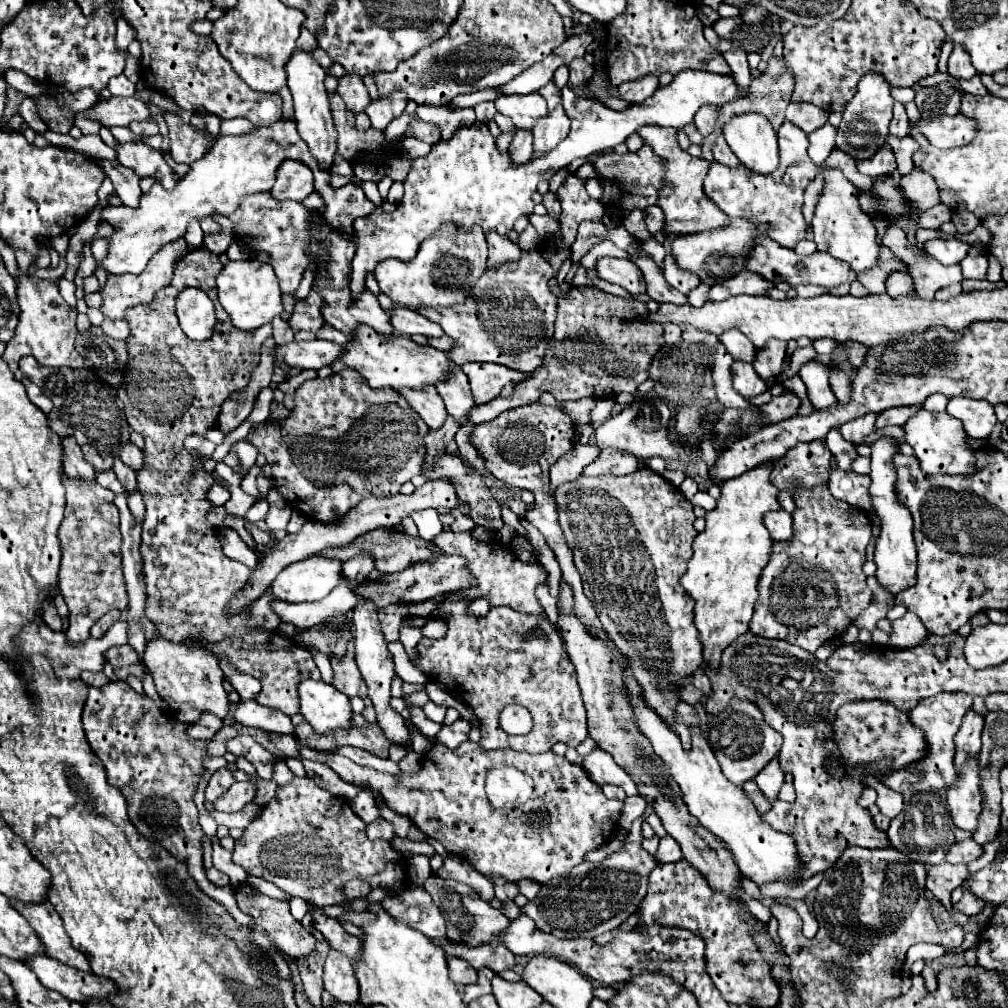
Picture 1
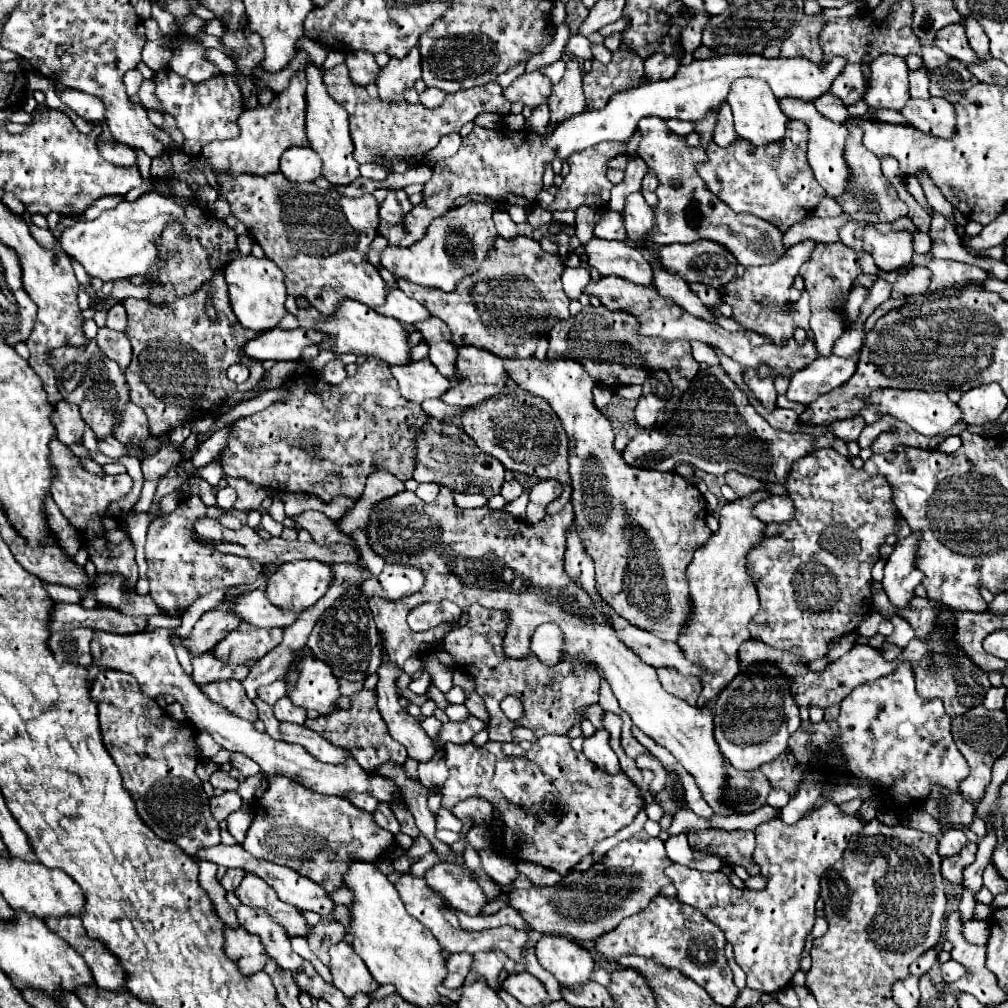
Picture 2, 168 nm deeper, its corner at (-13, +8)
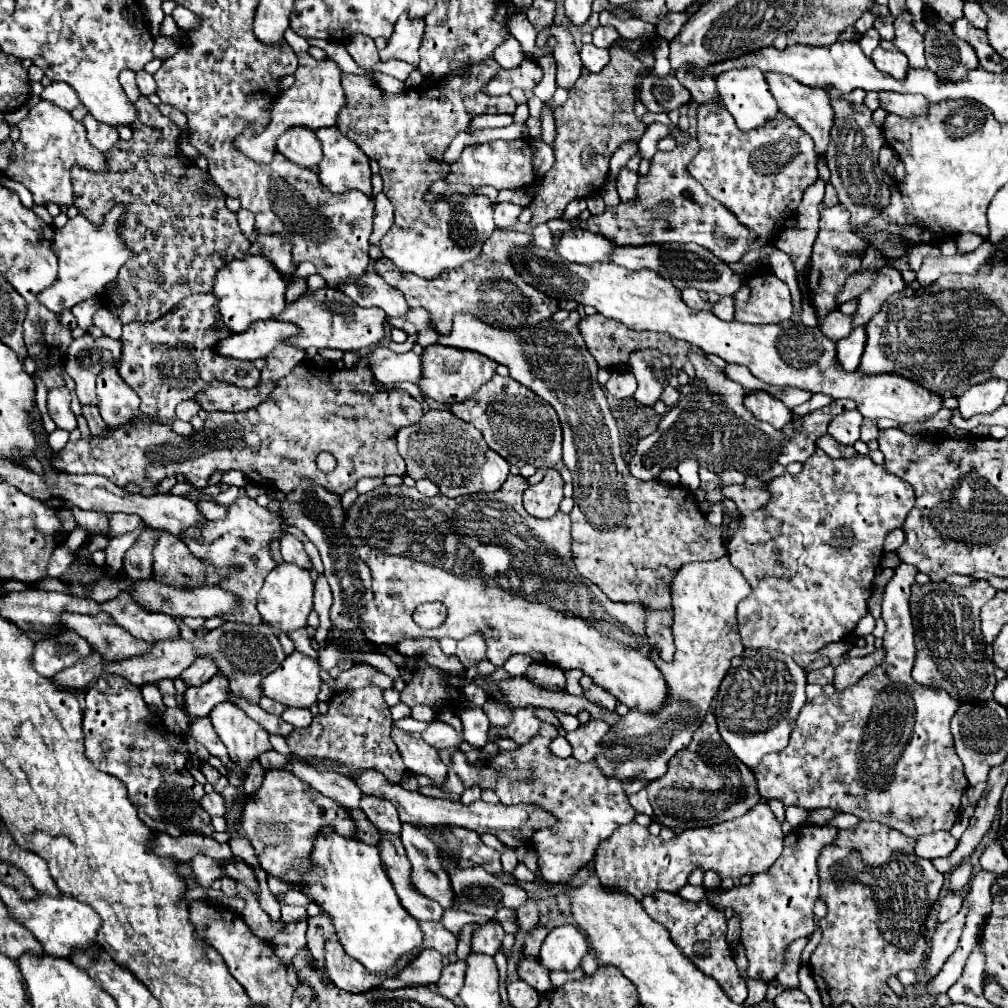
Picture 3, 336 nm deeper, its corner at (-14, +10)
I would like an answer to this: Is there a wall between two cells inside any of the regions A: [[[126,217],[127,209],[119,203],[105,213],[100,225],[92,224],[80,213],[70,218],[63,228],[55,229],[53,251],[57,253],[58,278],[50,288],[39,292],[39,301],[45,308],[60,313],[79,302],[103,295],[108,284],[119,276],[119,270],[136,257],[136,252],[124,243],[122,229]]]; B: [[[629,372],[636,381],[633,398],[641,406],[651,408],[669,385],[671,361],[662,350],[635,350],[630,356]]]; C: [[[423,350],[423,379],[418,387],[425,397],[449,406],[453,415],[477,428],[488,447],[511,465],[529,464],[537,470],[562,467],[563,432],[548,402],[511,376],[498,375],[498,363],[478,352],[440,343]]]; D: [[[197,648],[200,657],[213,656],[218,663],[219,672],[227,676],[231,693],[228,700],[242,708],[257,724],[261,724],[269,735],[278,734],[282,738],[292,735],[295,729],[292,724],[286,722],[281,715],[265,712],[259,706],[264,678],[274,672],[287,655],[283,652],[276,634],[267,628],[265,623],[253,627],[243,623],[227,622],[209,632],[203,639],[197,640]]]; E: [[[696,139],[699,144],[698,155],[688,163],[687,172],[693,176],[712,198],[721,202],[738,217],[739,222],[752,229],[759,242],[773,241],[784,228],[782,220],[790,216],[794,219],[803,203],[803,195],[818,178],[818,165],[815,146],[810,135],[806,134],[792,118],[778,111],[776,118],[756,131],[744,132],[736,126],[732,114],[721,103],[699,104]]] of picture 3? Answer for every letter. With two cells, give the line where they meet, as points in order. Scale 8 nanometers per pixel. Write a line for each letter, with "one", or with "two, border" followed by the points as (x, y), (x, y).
A: one
B: one
C: two, border (496, 374), (469, 398), (454, 403), (450, 407)
D: two, border (230, 695), (244, 699), (258, 704)
E: one

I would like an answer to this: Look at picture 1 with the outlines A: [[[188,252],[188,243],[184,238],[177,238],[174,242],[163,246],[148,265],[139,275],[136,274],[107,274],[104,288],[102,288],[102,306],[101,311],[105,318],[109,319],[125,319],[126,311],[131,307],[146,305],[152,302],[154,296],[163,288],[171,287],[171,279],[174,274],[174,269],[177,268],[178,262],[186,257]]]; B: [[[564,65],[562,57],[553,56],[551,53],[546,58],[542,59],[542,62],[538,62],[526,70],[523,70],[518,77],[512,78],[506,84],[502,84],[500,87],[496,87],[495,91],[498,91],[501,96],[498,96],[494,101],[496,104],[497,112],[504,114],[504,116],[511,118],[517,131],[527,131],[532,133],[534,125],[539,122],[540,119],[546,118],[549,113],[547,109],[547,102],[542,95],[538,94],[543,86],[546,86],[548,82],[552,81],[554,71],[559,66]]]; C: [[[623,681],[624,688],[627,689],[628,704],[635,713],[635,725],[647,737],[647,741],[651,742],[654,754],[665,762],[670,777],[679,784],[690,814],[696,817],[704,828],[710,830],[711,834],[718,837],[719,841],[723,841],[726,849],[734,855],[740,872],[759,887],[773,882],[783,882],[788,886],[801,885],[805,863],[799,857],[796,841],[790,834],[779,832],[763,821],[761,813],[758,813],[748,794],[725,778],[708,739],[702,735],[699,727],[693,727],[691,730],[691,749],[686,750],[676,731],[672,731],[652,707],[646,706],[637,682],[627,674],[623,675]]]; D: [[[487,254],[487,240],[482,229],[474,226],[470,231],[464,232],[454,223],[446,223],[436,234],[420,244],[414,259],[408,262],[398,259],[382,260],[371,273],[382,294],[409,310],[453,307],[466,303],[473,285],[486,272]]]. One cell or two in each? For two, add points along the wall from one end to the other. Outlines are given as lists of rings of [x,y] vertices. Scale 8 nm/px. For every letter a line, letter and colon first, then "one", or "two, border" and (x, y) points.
A: one
B: two, border (537, 92), (519, 94), (501, 95)
C: one
D: one

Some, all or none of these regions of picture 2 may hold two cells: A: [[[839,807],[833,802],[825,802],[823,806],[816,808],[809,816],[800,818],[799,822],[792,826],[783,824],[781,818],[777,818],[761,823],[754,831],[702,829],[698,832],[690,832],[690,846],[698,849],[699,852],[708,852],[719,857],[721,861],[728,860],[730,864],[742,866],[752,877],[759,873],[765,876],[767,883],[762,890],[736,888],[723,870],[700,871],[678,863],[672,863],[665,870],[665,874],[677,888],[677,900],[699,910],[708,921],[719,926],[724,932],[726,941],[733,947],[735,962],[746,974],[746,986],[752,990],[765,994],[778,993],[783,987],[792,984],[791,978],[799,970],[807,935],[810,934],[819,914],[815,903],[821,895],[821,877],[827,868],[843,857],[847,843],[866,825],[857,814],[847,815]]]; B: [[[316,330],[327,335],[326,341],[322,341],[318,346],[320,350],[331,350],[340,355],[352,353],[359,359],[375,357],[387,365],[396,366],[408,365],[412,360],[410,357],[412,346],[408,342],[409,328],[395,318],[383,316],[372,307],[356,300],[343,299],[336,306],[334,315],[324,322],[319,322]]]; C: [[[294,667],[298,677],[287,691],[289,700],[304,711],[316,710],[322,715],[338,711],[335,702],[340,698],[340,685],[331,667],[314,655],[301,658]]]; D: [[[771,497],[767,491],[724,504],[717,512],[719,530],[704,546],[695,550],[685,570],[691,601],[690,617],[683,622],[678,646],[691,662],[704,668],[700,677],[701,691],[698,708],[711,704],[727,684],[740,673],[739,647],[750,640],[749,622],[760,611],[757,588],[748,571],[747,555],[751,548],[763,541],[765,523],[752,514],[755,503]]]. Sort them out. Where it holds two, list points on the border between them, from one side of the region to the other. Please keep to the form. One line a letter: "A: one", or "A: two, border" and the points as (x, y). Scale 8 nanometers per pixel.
A: two, border (754, 831), (755, 846), (753, 860), (759, 867), (760, 872)
B: one
C: one
D: one

